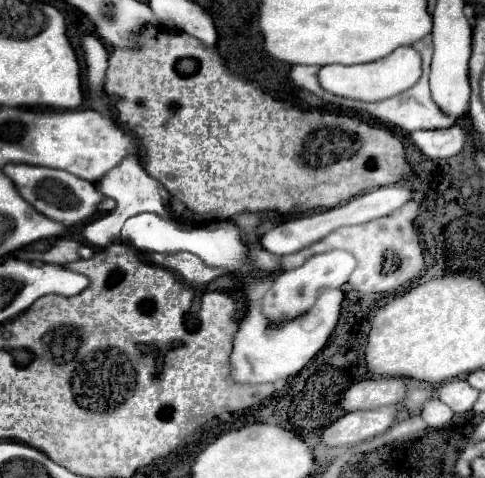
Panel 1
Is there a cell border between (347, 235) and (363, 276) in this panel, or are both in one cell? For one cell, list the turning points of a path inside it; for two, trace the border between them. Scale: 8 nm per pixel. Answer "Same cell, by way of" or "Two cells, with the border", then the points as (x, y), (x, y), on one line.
Same cell, by way of (366, 271)

